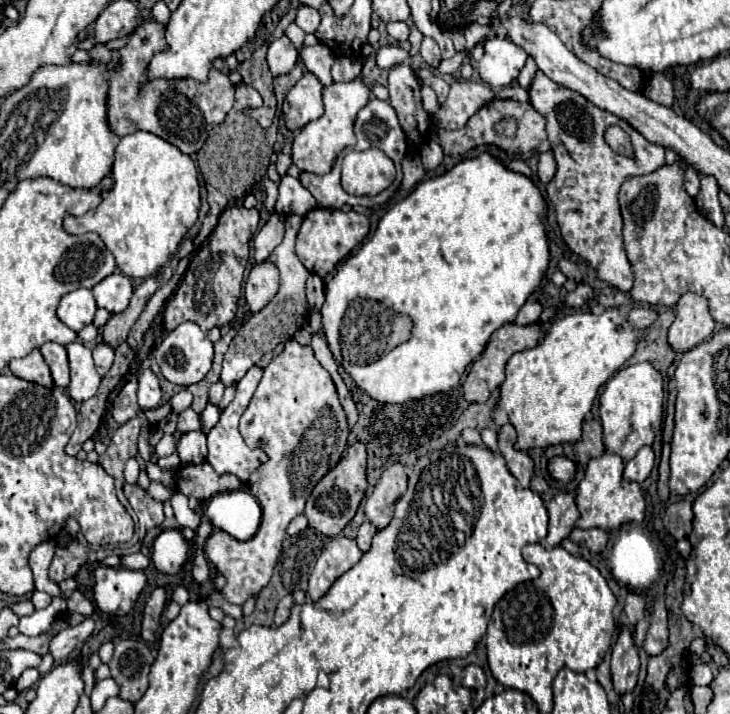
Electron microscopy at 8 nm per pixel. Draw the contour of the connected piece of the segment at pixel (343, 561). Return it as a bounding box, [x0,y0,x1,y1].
[306,536,362,600]

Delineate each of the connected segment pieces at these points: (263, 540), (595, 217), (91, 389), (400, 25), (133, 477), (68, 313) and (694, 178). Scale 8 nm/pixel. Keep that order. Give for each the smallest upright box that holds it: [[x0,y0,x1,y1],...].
[[204,340,350,606],[528,72,664,292],[66,342,100,404],[386,22,410,42],[124,458,140,484],[58,288,96,332],[684,168,700,196]]

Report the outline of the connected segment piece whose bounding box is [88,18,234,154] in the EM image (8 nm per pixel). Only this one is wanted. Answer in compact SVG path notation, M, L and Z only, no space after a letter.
M146 18L140 22L136 32L128 38L128 44L120 50L108 50L106 44L94 44L88 52L90 64L116 64L110 72L108 80L108 126L116 136L134 134L138 130L152 132L162 140L174 144L184 154L196 154L210 130L220 124L234 104L234 84L220 70L210 70L206 82L198 82L192 78L154 78L148 80L148 62L156 52L168 50L164 38L164 24L154 18Z

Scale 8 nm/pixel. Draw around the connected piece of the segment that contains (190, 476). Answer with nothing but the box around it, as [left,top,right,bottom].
[176,460,240,500]

